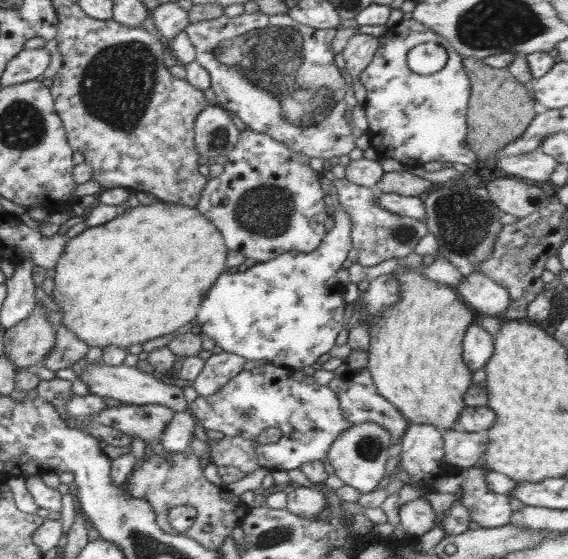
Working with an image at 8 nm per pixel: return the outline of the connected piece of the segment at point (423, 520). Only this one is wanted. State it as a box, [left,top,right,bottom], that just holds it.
[398,498,436,540]

